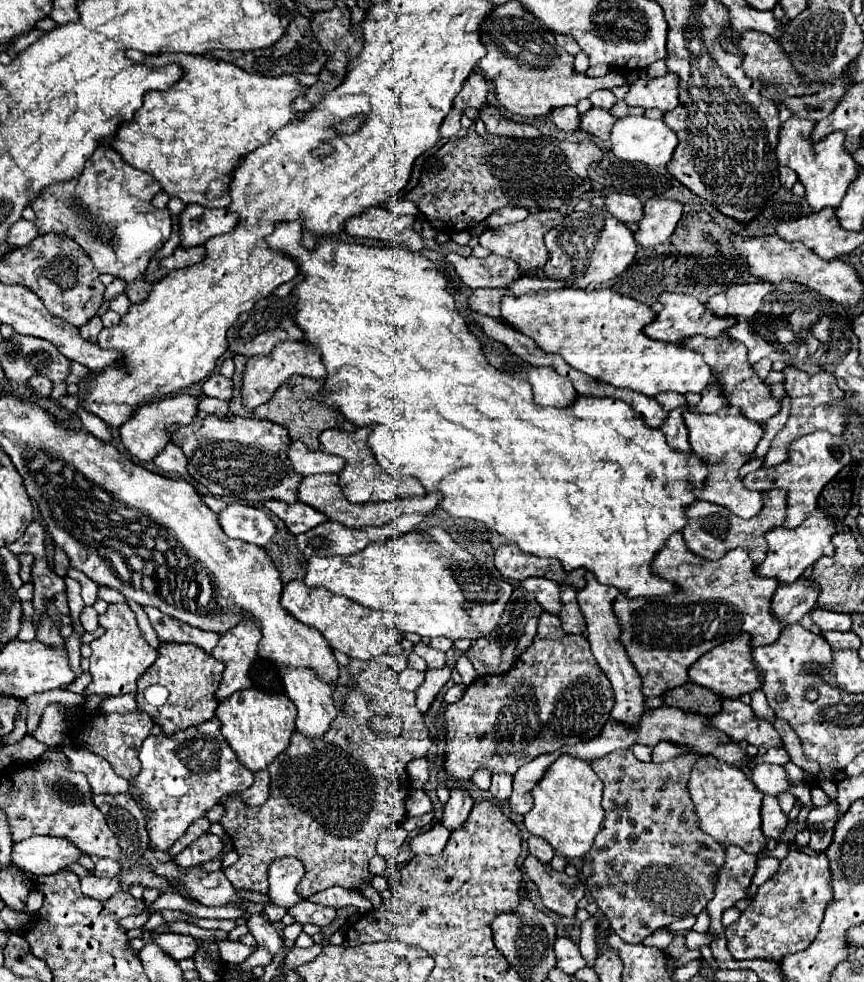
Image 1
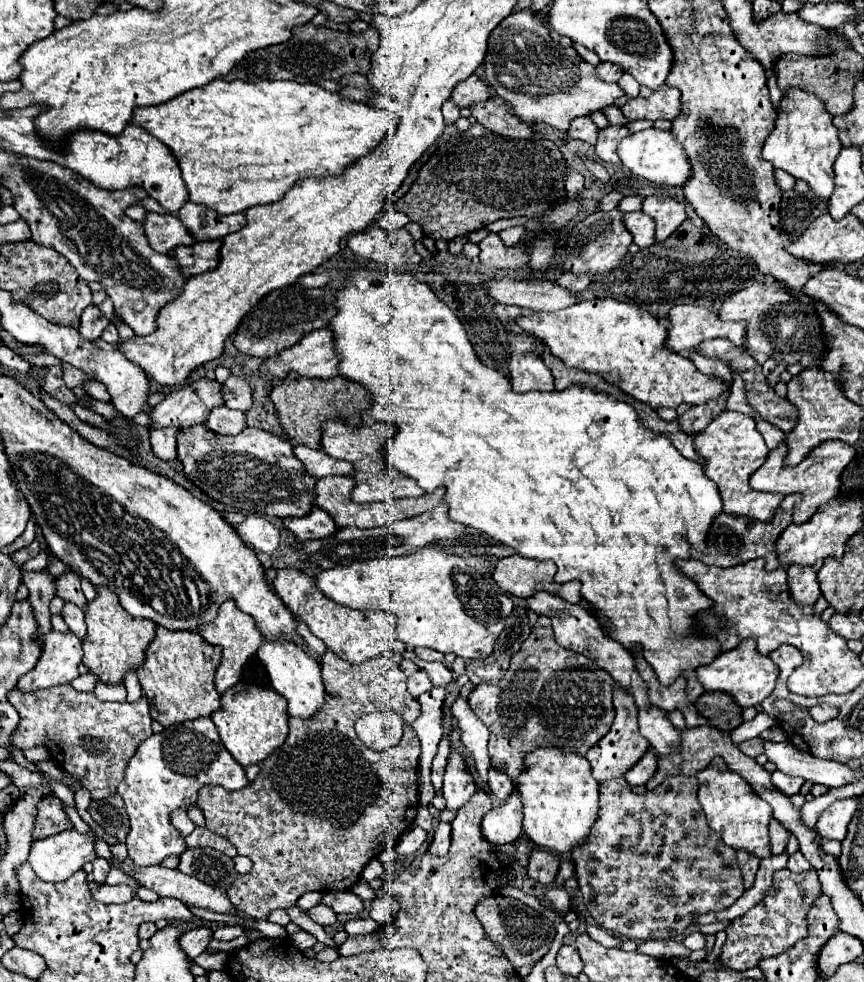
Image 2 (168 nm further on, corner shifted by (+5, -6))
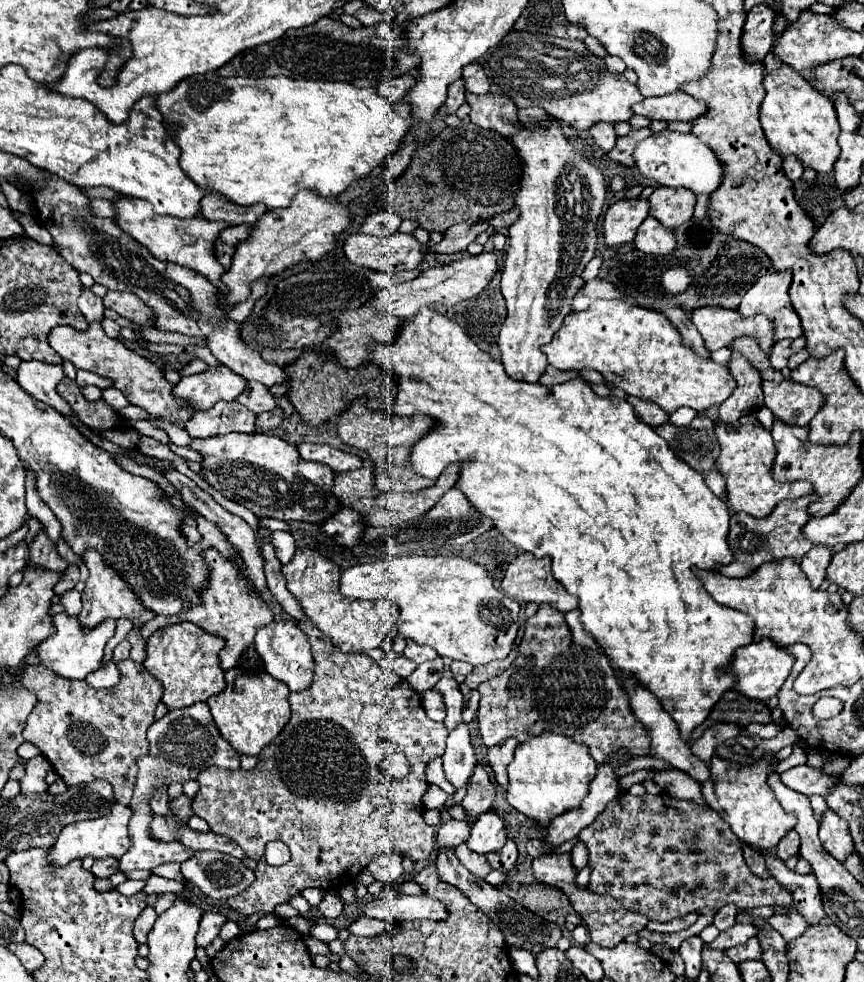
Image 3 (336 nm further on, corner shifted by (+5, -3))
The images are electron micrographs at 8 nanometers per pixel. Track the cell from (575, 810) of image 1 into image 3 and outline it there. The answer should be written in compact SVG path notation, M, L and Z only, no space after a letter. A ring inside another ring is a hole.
M540 733L518 743L514 759L508 765L508 803L522 815L546 825L552 817L574 809L588 795L588 785L596 777L598 765L590 757L588 747L556 733Z

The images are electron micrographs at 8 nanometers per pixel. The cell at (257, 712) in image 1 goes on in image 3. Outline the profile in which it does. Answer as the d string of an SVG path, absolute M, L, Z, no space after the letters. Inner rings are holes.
M254 645L242 654L238 666L226 673L226 689L218 695L212 695L208 699L208 705L222 737L240 755L258 755L282 731L282 727L290 719L290 705L288 705L290 689L282 681L276 681L266 671L262 671L263 661Z

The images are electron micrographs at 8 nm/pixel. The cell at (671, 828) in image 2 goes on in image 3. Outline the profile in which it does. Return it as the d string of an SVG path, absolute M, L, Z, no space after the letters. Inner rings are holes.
M622 791L578 837L590 851L588 865L592 867L592 875L588 889L598 895L610 895L626 909L638 911L652 921L664 923L700 907L722 907L726 903L736 903L740 909L762 905L780 905L788 911L796 909L792 893L784 885L772 881L772 877L760 879L748 869L746 861L742 861L742 843L728 829L728 823L714 809L700 807L692 801L678 801L666 793L634 797Z

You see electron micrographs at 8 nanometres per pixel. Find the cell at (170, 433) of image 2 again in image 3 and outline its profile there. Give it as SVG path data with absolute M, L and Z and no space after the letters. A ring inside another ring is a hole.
M92 323L88 331L76 331L76 329L68 329L68 327L62 327L62 329L52 329L50 337L50 347L64 359L64 361L70 361L74 363L78 369L84 369L84 371L92 371L92 373L98 373L102 377L108 377L114 381L116 389L120 389L128 401L132 405L138 405L142 407L146 413L150 415L158 415L162 417L164 421L172 421L176 423L178 419L182 421L188 421L194 413L194 409L188 409L188 405L184 405L184 401L180 401L180 397L176 397L172 393L174 385L170 381L166 381L162 369L148 361L146 357L138 355L136 351L124 347L120 341L116 339L110 339L102 325L100 323Z

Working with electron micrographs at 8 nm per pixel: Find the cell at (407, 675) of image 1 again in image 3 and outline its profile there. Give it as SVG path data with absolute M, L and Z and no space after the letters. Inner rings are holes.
M436 657L434 661L426 661L426 663L418 665L406 681L412 685L412 689L416 689L418 693L424 693L442 679L442 669L444 669L442 657Z

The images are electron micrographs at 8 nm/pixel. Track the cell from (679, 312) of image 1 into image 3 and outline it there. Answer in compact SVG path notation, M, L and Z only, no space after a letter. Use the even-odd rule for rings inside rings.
M702 307L692 313L692 323L700 331L708 351L730 347L736 337L744 335L756 337L762 351L772 351L774 325L762 313L754 317L742 317L738 311L722 307Z

